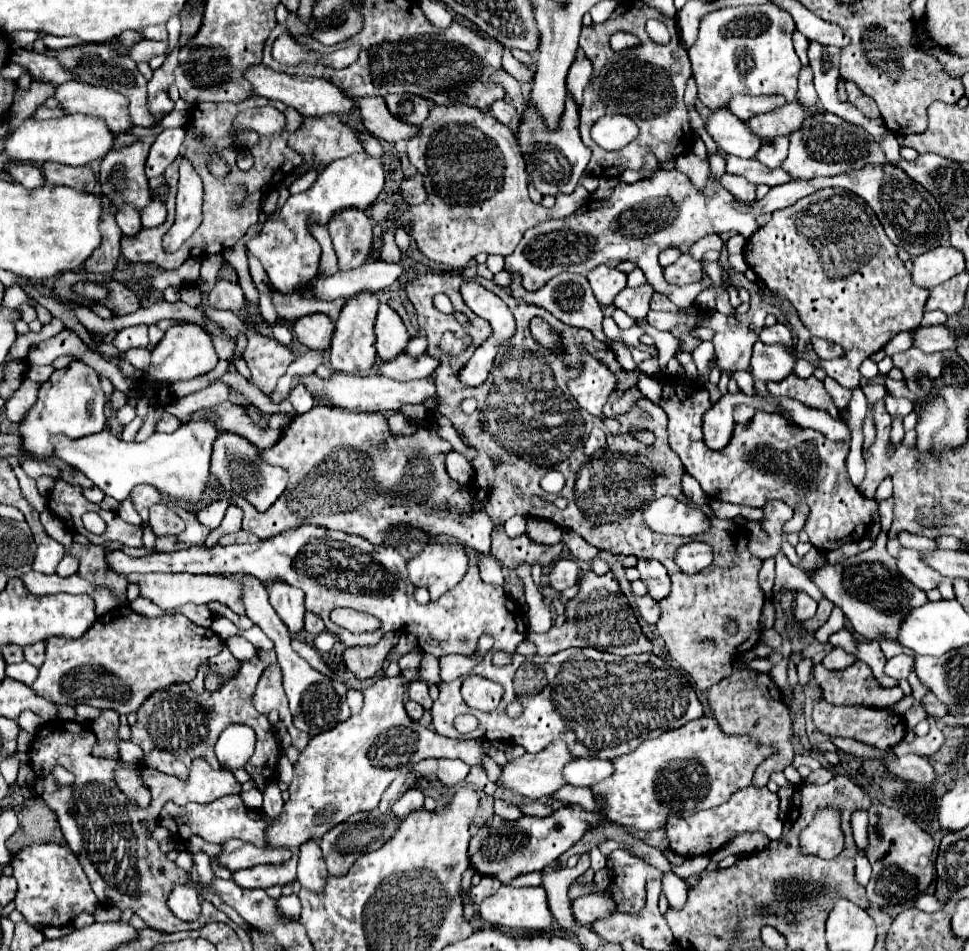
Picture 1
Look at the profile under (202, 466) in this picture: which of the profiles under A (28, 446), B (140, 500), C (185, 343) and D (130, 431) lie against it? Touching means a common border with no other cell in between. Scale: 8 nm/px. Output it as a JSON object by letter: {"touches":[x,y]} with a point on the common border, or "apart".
{"A":{"touches":[72,438]},"B":{"touches":[151,486]},"C":"apart","D":{"touches":[126,440]}}

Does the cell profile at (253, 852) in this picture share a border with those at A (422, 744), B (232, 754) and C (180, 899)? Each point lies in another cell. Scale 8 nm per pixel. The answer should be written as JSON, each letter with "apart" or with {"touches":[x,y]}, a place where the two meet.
{"A":{"touches":[282,846]},"B":"apart","C":"apart"}

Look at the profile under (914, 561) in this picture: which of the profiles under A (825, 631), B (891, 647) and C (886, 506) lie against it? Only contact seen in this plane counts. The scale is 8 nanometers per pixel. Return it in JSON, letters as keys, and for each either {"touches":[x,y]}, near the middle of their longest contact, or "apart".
{"A":"apart","B":"apart","C":"apart"}

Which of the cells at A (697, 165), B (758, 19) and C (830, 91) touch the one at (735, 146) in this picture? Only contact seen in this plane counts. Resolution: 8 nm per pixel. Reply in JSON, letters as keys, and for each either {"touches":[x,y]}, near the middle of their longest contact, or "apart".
{"A":"apart","B":{"touches":[717,108]},"C":"apart"}

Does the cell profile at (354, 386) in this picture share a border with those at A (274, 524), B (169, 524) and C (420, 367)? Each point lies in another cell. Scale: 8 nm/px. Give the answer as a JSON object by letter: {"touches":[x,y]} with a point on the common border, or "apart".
{"A":{"touches":[357,410]},"B":"apart","C":{"touches":[402,380]}}

